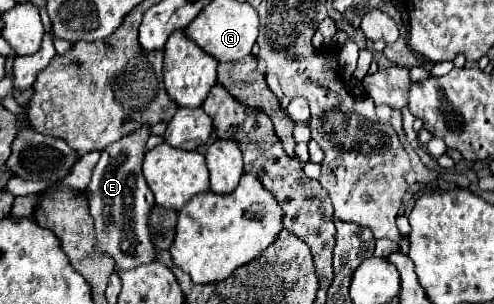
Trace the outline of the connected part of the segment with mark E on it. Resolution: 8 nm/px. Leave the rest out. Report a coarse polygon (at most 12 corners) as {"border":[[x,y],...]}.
{"border":[[149,124],[109,144],[83,192],[115,270],[155,262]]}

